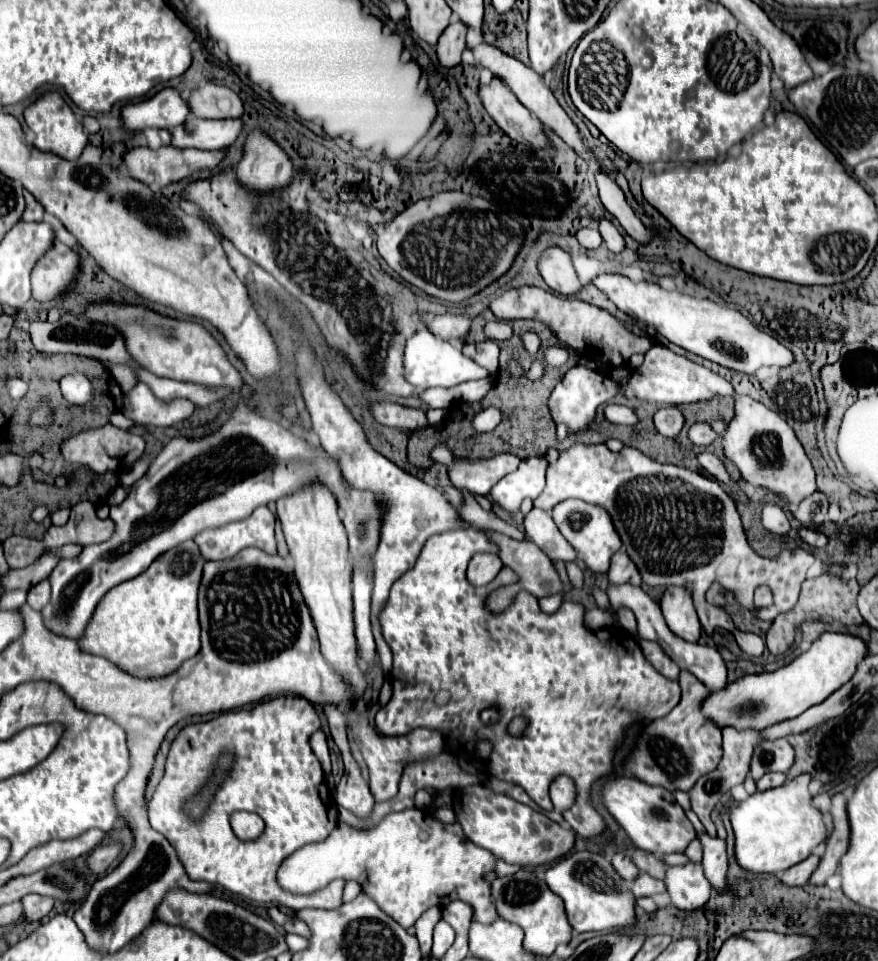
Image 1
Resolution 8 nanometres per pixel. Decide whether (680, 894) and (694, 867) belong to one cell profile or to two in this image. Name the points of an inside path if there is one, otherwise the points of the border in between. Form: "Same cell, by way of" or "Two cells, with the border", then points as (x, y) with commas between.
Same cell, by way of (676, 892)

